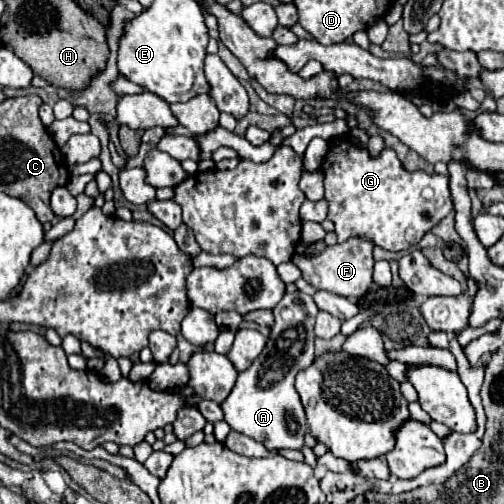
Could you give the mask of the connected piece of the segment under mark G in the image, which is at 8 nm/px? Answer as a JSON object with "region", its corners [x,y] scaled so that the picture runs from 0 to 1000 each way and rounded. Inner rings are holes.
{"region":[[[692,268],[657,280],[649,315],[629,335],[641,347],[645,399],[653,403],[649,435],[665,442],[673,482],[712,470],[732,474],[764,498],[808,498],[827,486],[879,431],[899,415],[887,347],[847,347],[843,339],[804,339],[780,292],[764,292],[740,312],[712,292]]]}

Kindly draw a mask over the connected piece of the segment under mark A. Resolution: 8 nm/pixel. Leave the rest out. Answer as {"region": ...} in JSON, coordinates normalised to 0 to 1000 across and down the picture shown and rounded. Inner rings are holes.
{"region":[[[585,577],[577,585],[562,585],[562,593],[542,613],[546,645],[538,653],[526,696],[502,716],[490,736],[474,740],[462,776],[454,780],[446,800],[438,800],[442,827],[454,847],[522,879],[534,895],[601,887],[601,867],[613,847],[581,756],[589,736],[613,728],[625,712],[621,641],[629,617],[629,605],[605,581]]]}

